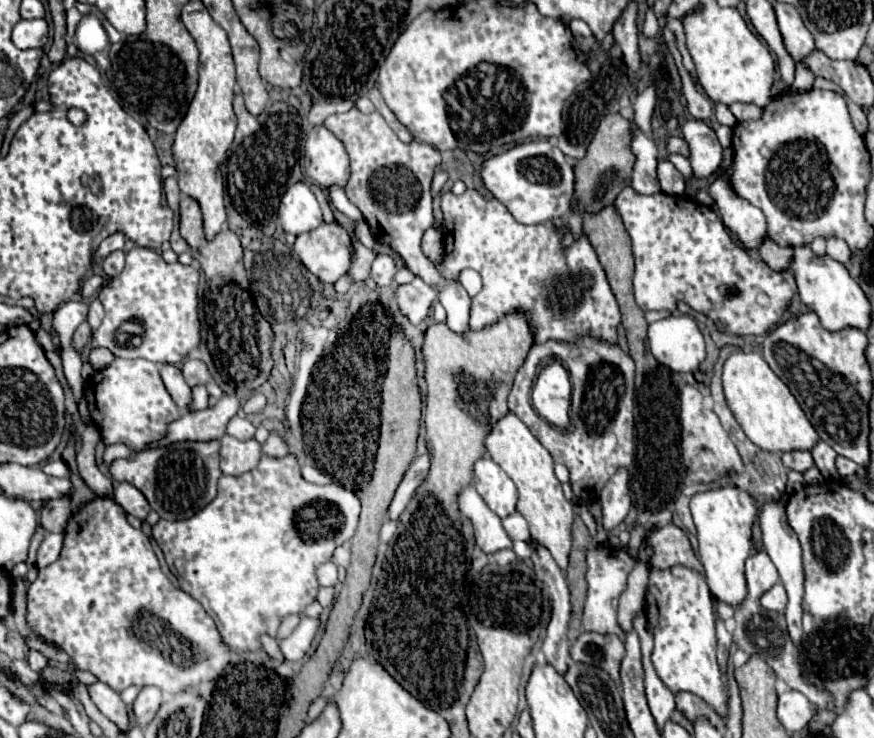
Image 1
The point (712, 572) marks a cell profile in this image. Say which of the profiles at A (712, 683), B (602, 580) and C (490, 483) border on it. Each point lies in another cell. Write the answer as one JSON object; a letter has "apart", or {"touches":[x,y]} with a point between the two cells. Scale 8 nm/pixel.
{"A":{"touches":[708,587]},"B":"apart","C":"apart"}

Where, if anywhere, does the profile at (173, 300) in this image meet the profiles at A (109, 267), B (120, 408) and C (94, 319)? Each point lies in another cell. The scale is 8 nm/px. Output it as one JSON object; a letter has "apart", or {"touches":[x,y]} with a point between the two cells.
{"A":{"touches":[122,269]},"B":{"touches":[139,358]},"C":{"touches":[103,309]}}

